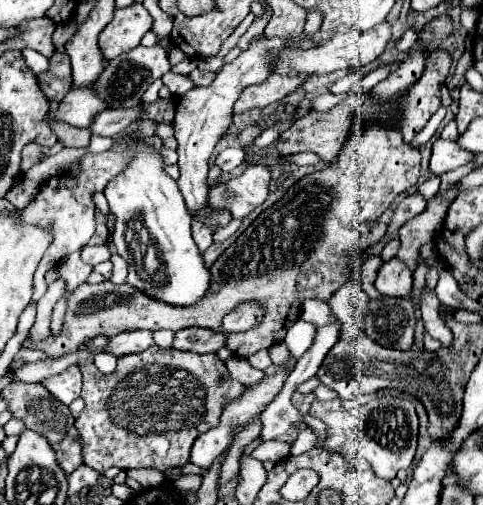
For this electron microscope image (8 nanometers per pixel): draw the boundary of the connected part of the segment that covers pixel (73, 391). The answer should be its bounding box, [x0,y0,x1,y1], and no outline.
[40,365,82,405]

